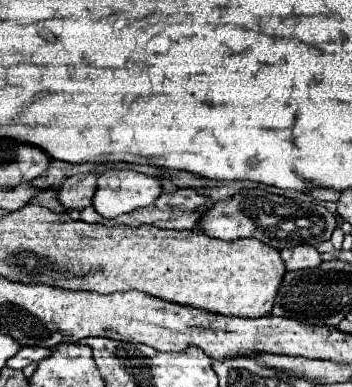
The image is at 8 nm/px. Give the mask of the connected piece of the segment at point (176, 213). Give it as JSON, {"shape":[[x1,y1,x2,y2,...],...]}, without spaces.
{"shape":[[178,189,176,193,162,193,160,199,156,199,156,203,152,207,144,207,144,209,136,209,130,211,126,215,118,215,116,219,102,219,102,215,90,205,84,211,80,211,80,219,88,221,88,223,104,223,104,225,130,225,130,227,138,227,138,225,154,225,154,227,162,227,162,229,196,229,198,227,198,217,200,213,204,213,214,201,198,195,194,189]]}

